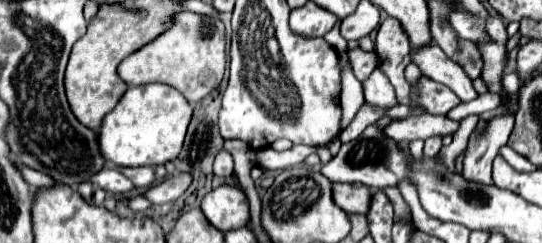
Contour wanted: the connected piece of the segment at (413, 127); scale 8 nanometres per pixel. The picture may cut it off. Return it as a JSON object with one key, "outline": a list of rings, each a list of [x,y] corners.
{"outline":[[[418,115],[402,121],[392,121],[386,129],[386,135],[394,141],[412,141],[412,139],[430,139],[434,135],[446,137],[458,131],[460,123],[446,115]]]}

